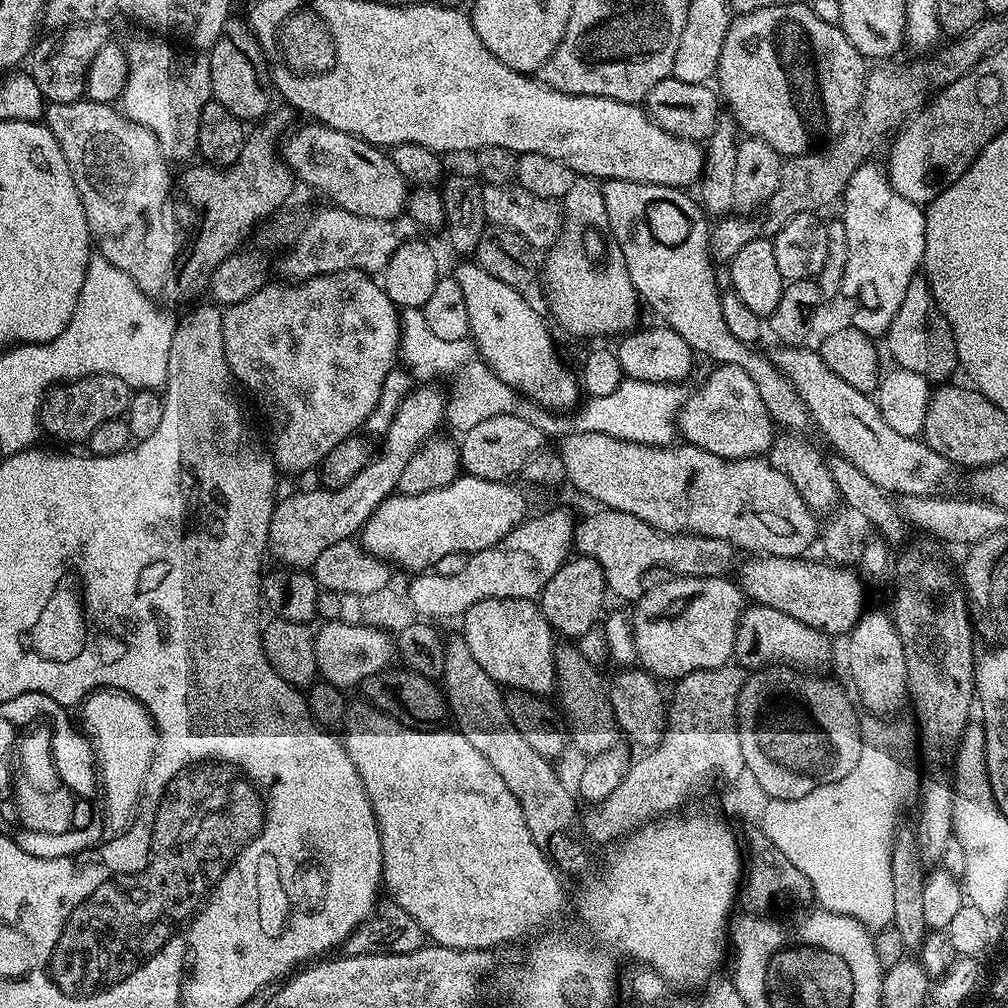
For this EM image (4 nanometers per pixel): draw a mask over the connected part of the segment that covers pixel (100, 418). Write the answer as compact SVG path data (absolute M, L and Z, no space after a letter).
M98 374L97 376L84 376L81 380L65 382L49 391L44 397L44 404L40 407L40 423L43 431L48 432L56 440L65 440L68 444L83 445L102 426L102 422L107 420L121 419L128 411L128 404L132 401L133 389L129 388L122 378L111 376L110 374Z

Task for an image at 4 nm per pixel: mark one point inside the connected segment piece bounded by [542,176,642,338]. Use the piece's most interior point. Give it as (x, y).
(587, 301)

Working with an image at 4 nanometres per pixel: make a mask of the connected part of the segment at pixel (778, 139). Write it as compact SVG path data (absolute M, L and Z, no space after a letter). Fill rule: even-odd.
M794 2L790 6L766 6L753 12L737 15L728 28L726 42L722 44L722 58L718 62L715 79L720 80L720 84L718 83L719 95L722 97L723 103L724 100L728 103L727 111L736 121L739 131L747 134L753 140L761 140L774 146L774 150L778 150L781 157L791 158L805 155L813 146L819 145L816 144L819 140L829 139L828 141L831 141L843 133L853 119L854 113L859 109L860 101L864 98L864 84L868 81L869 71L866 57L858 50L854 50L854 46L850 46L846 34L839 26L822 22L822 18L818 18L818 14L814 14L814 10L807 3Z

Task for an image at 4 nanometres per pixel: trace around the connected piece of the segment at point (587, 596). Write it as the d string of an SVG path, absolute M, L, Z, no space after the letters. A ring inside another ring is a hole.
M576 554L565 560L564 565L554 574L554 578L546 582L539 594L538 603L540 612L548 619L553 633L561 637L564 635L564 638L579 638L601 623L605 615L604 599L609 599L609 596L602 566L598 566L594 558Z

